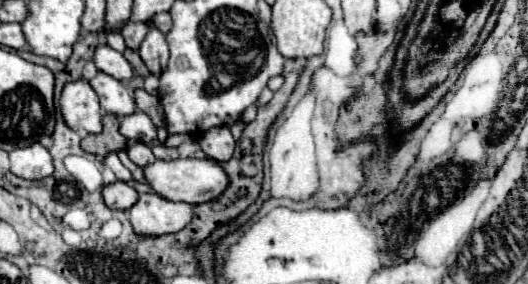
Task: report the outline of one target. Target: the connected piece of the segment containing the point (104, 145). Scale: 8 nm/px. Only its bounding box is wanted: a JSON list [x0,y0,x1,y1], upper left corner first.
[81,114,127,158]

